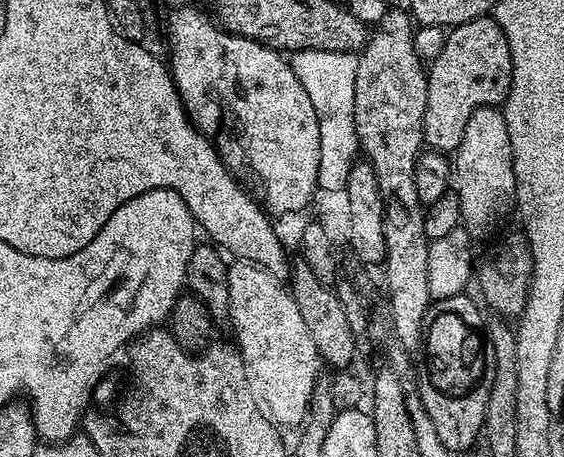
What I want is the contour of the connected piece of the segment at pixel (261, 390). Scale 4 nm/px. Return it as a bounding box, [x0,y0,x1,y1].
[228,260,320,428]

